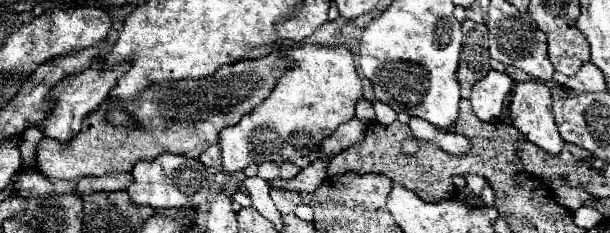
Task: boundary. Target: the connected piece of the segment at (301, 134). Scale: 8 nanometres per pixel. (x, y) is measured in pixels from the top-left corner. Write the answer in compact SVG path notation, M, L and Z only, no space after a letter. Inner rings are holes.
M275 43L277 49L285 49L285 55L295 63L289 67L279 79L271 95L257 105L251 113L241 117L241 121L233 127L227 127L219 133L219 147L221 147L221 159L227 173L243 171L247 165L255 163L261 165L265 161L273 163L285 163L285 161L297 161L301 157L307 157L325 137L329 137L337 125L349 121L355 117L355 103L363 97L363 85L355 69L355 61L349 49L345 47L331 47L331 45L303 45L303 47L285 47Z

